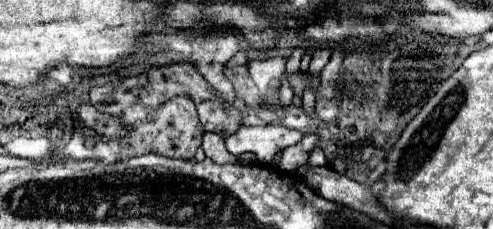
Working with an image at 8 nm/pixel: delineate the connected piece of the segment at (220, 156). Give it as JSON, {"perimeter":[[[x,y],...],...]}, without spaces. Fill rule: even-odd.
{"perimeter":[[[205,134],[203,136],[203,150],[207,154],[207,158],[211,158],[213,162],[217,164],[227,164],[234,162],[243,162],[243,164],[255,164],[257,158],[255,154],[243,154],[243,156],[229,156],[229,152],[225,147],[224,139],[221,136],[215,136],[215,134]]]}

